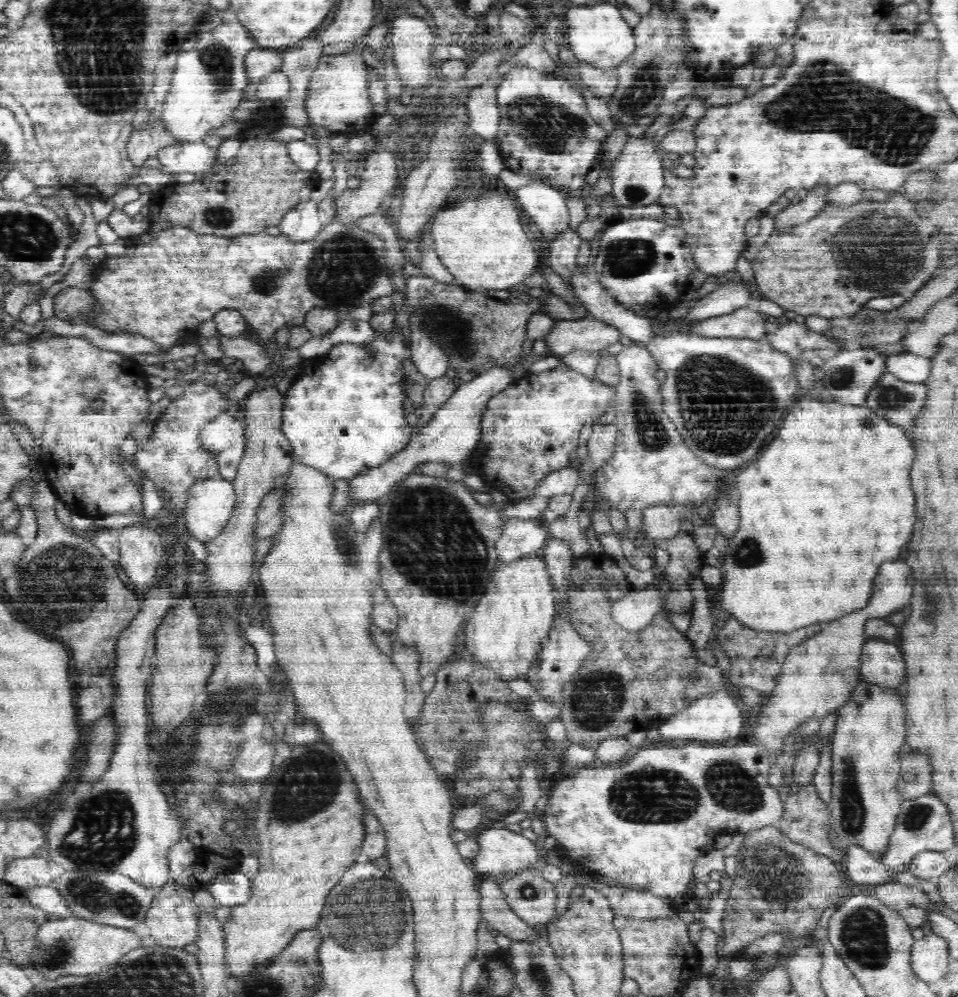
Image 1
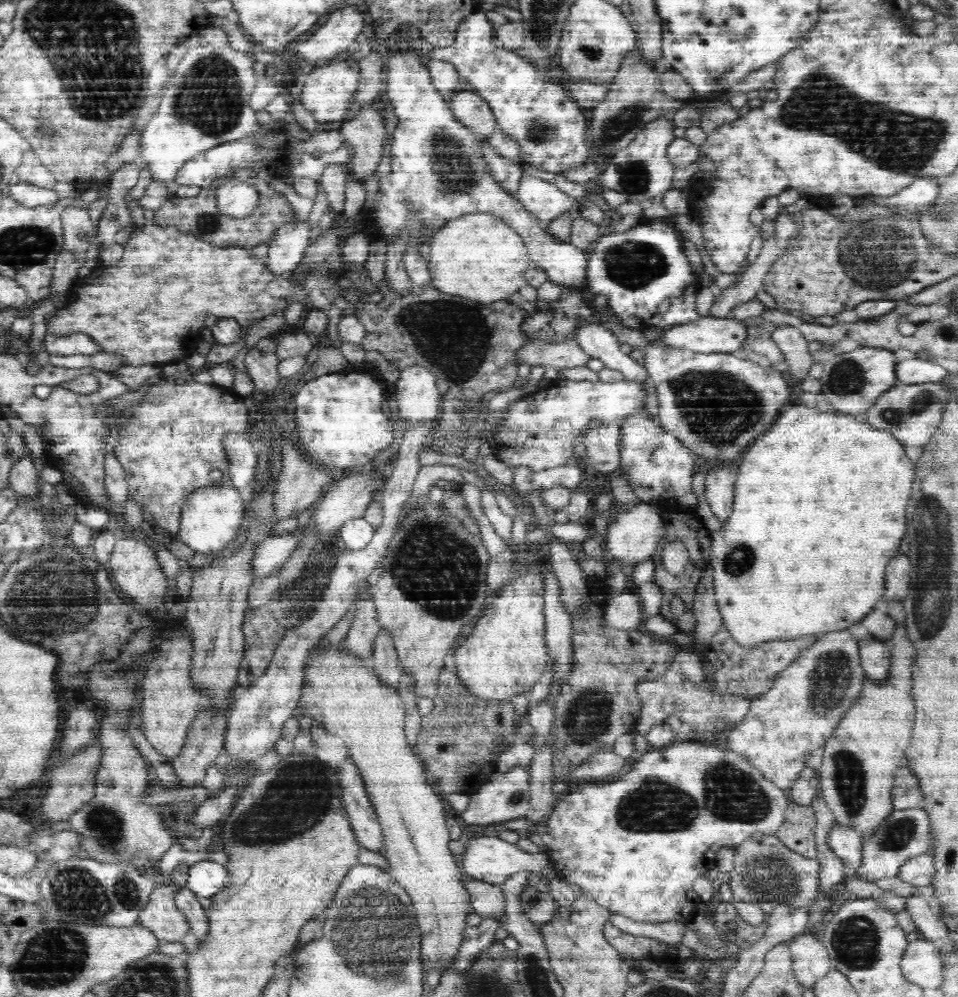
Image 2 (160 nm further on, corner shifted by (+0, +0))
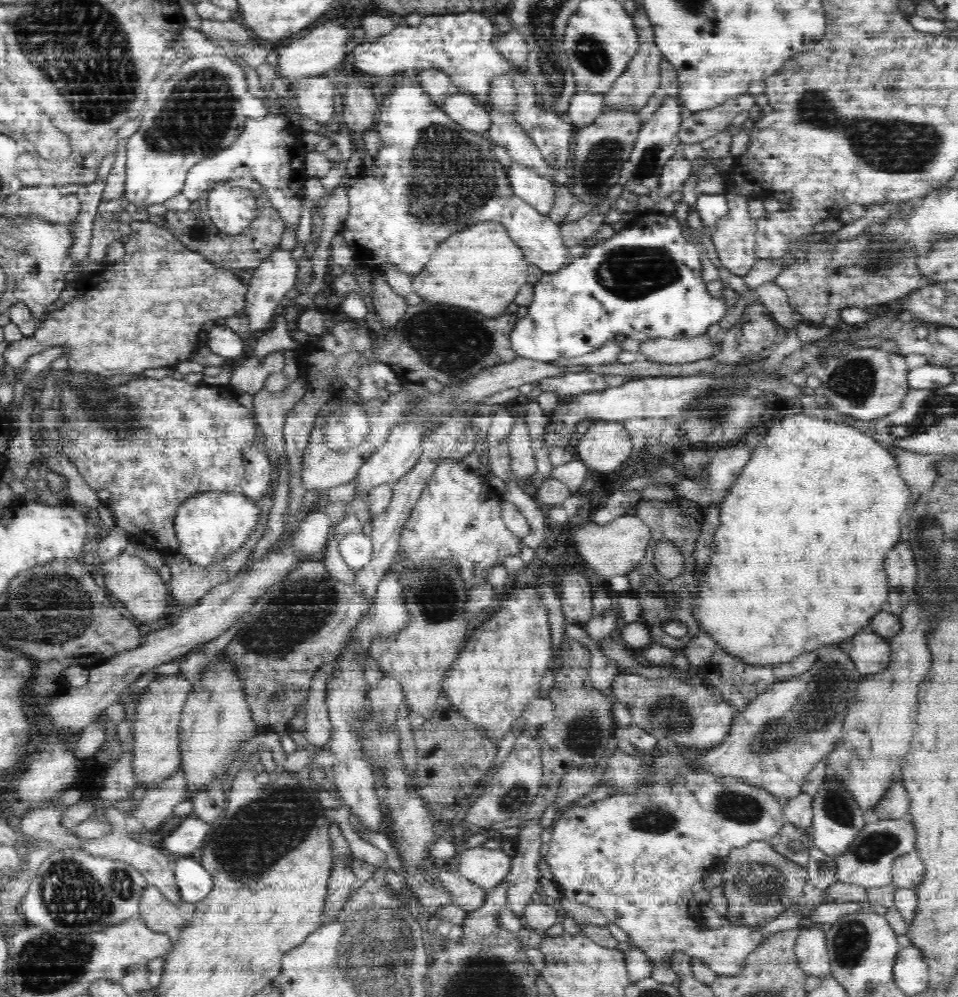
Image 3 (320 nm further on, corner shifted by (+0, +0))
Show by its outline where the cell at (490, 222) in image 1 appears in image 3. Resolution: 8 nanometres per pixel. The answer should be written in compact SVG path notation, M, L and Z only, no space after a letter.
M486 220L480 224L474 224L466 228L464 232L458 232L450 236L444 244L438 246L430 260L424 266L422 272L418 272L412 281L413 293L419 296L423 302L436 302L469 308L474 312L486 315L488 318L502 316L514 298L518 296L520 288L530 282L532 267L524 256L520 246L514 244L514 239L508 236L509 231L503 224Z

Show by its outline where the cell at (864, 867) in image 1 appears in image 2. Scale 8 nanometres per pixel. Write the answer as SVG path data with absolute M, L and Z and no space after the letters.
M838 822L829 830L827 836L828 848L844 861L850 874L861 865L862 843L863 838L858 829L846 828L846 825L839 825Z

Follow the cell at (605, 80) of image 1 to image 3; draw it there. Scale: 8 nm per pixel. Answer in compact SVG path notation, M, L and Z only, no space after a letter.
M578 92L572 98L567 114L576 129L580 130L592 125L603 114L604 95L602 93Z

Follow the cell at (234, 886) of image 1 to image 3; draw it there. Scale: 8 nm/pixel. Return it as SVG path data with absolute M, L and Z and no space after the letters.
M198 856L180 857L174 867L176 886L184 902L198 902L213 887L212 877L199 863Z

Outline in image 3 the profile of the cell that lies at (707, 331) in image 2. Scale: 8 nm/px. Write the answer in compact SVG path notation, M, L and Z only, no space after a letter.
M707 334L697 338L668 339L658 338L640 343L637 354L639 359L658 362L658 364L686 364L709 358L717 353L721 342L712 341Z

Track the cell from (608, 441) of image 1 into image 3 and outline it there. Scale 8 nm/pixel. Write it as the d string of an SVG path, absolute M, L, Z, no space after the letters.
M593 423L586 429L574 450L590 470L617 472L629 462L632 452L630 439L622 423Z

